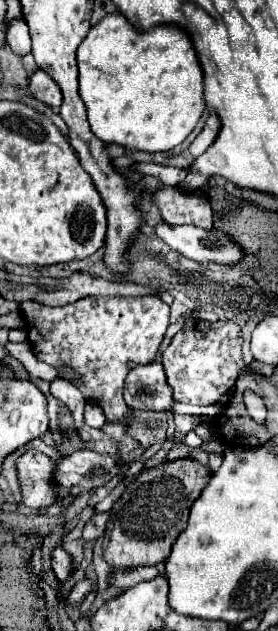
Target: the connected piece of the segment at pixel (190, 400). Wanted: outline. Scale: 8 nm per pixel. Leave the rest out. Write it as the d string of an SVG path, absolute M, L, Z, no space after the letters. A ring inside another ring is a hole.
M187 320L183 328L187 330L177 332L163 352L163 368L177 402L195 406L215 404L229 388L233 388L241 372L253 372L253 368L243 362L243 336L235 322Z

